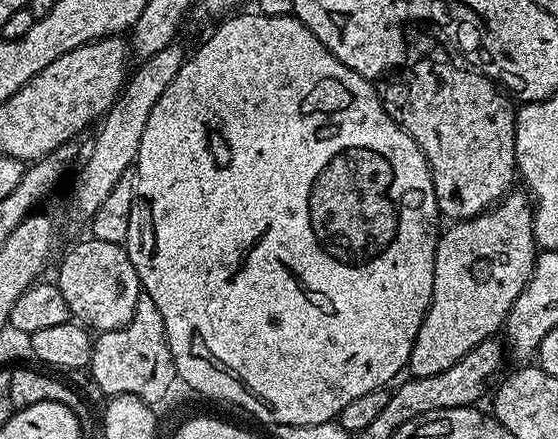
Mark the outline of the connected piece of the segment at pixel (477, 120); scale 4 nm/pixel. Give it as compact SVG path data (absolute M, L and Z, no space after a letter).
M471 72L457 78L457 102L445 106L449 114L413 114L417 106L405 106L405 123L402 128L419 144L423 156L429 165L435 188L435 200L442 219L460 220L479 216L489 207L497 205L506 194L510 193L517 174L515 160L515 120L517 112L508 93L502 92L484 74Z

